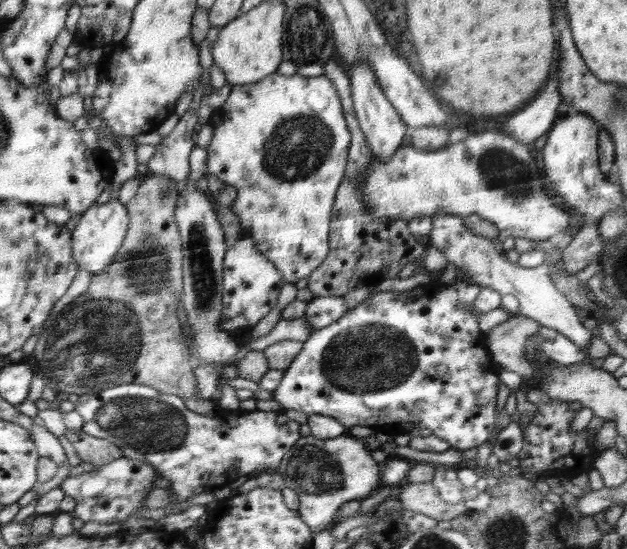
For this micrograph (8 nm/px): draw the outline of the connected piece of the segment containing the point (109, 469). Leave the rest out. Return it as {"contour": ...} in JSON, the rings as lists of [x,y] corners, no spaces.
{"contour":[[[120,456],[118,459],[84,472],[80,476],[68,476],[59,488],[76,500],[78,507],[69,514],[82,521],[97,521],[98,523],[124,522],[129,515],[143,507],[145,497],[153,490],[152,483],[158,479],[157,471],[148,462],[128,459]]]}

